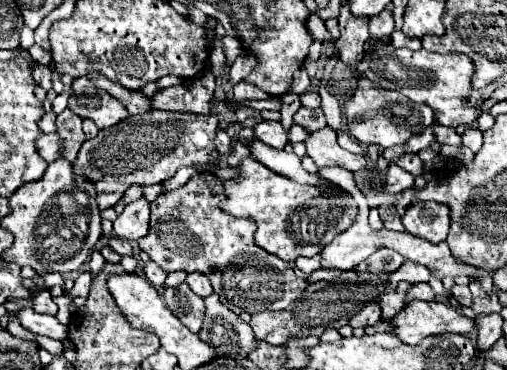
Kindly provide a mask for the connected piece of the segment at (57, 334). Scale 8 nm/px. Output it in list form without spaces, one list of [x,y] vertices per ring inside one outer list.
[[[22,306],[20,312],[16,314],[20,326],[24,326],[28,332],[32,334],[40,334],[40,336],[48,336],[52,340],[66,340],[68,332],[66,332],[66,326],[56,322],[54,316],[48,316],[48,314],[38,314],[32,310],[32,306]]]

